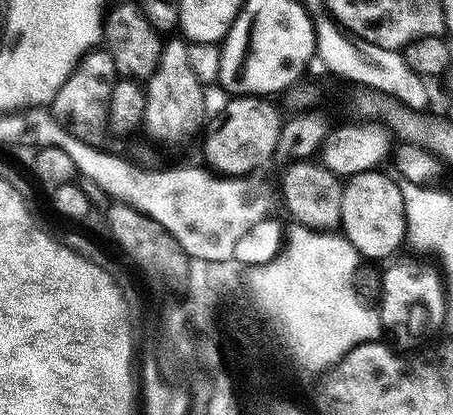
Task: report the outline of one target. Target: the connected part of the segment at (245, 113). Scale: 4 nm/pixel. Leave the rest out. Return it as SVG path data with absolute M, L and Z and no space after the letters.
M238 95L221 111L221 116L209 127L205 135L204 162L217 175L249 177L266 162L272 160L281 135L283 116L277 112L276 102L255 95Z

